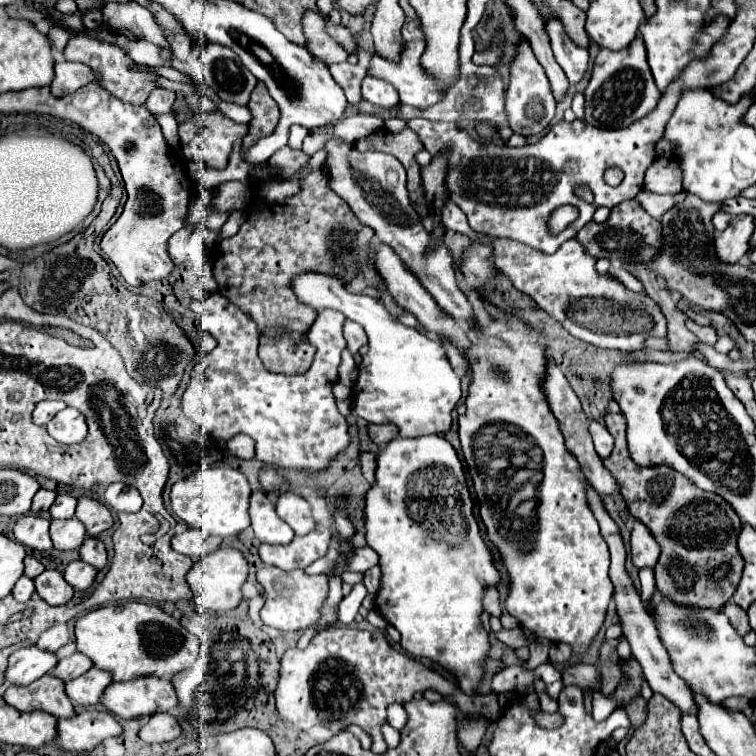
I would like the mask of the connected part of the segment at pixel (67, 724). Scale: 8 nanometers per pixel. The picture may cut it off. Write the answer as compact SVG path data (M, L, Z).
M87 709L69 719L59 719L57 729L59 745L77 753L89 753L107 737L117 737L123 733L121 723L109 711L97 709Z

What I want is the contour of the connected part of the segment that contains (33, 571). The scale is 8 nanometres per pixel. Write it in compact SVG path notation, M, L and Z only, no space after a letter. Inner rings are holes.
M25 557L25 575L35 579L37 575L41 575L45 571L43 563L39 563L35 557Z

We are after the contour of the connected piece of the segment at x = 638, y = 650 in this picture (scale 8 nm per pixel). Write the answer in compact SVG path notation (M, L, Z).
M589 485L587 487L587 501L589 501L589 507L595 515L595 519L599 521L599 527L601 527L601 535L605 537L607 545L609 545L609 551L611 551L611 569L609 569L609 577L613 581L613 587L615 587L615 593L613 593L613 601L617 605L617 615L619 615L619 621L621 621L621 629L623 629L623 635L627 637L629 645L631 645L631 653L633 657L641 663L643 667L643 673L645 673L645 679L649 683L649 687L653 689L653 693L661 693L663 697L667 697L673 705L677 705L683 713L687 715L697 715L697 703L693 701L693 695L691 695L691 689L687 687L687 683L673 671L671 663L669 663L669 655L665 651L665 647L661 645L659 641L659 635L657 635L657 629L655 629L655 623L653 619L647 615L645 607L643 607L643 601L641 601L641 595L637 593L633 581L631 581L631 575L625 567L625 545L623 545L623 539L621 539L621 533L619 533L619 527L617 523L609 517L609 513L605 511L603 507L603 501L599 497L599 493Z

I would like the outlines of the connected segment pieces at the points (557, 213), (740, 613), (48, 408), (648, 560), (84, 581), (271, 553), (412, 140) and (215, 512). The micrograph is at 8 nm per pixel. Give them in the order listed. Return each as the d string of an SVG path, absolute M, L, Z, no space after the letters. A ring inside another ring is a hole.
M561 205L555 209L549 217L549 233L561 233L563 227L571 225L577 219L577 207L575 205Z
M727 601L723 605L723 613L729 617L729 621L735 625L735 629L739 631L739 635L745 635L751 627L749 627L749 619L747 619L747 611L741 609L737 603Z
M41 401L41 403L37 403L37 407L33 411L33 421L37 425L47 425L65 407L67 405L63 401Z
M635 521L633 533L631 533L631 553L633 553L633 563L637 567L645 567L645 565L653 567L659 557L657 541L653 539L651 531L639 521Z
M77 559L67 565L63 575L75 589L89 589L97 577L97 569L91 567L89 563L83 563L81 559Z
M317 523L309 535L295 537L287 545L261 545L259 555L265 565L275 565L285 571L305 569L315 559L323 557L331 543L331 529Z
M409 127L403 129L401 133L391 133L391 131L377 131L369 139L361 139L355 143L359 151L383 151L401 161L401 165L407 171L407 189L411 201L419 205L419 213L427 215L427 207L423 203L423 191L421 191L421 173L419 165L415 161L415 153L421 147L421 139L417 139L417 133L411 131Z
M207 467L195 471L193 475L177 481L171 489L171 507L179 519L183 519L189 527L197 527L207 535L233 537L245 531L249 523L249 495L251 487L243 473L229 467ZM233 471L233 475L229 475Z

